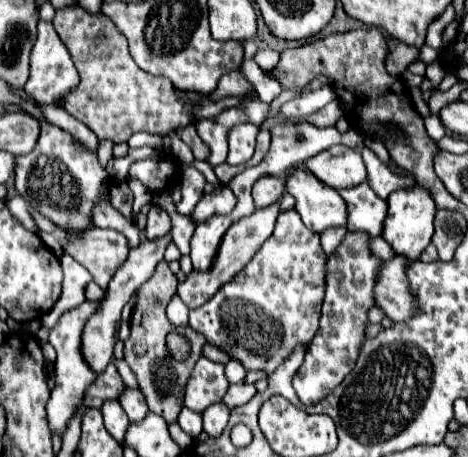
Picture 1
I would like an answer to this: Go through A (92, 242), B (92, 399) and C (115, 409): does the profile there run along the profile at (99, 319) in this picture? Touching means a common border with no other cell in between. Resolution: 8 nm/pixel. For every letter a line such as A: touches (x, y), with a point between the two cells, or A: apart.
A: touches (116, 269)
B: touches (104, 368)
C: apart

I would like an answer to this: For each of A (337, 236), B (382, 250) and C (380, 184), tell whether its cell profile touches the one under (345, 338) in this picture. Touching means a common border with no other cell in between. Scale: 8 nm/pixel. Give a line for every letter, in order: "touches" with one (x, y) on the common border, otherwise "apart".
A: touches (339, 245)
B: touches (371, 252)
C: apart

